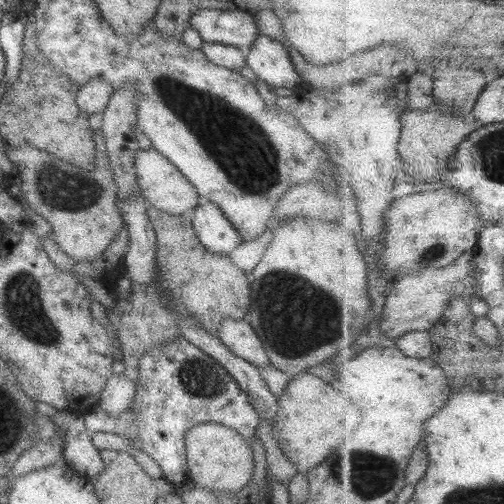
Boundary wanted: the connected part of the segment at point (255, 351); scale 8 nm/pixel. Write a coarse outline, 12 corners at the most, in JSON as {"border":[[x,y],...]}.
{"border":[[225,318],[217,336],[257,368],[270,365],[265,348],[244,320]]}

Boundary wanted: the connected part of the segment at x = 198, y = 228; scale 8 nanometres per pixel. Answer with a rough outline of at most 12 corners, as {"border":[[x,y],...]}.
{"border":[[200,200],[190,212],[199,243],[220,256],[242,240],[221,209]]}

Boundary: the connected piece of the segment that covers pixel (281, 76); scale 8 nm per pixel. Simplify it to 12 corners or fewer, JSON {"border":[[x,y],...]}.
{"border":[[258,34],[244,51],[259,81],[293,90],[302,82],[281,42]]}

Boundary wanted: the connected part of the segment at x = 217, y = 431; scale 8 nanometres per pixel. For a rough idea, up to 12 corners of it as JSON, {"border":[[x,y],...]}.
{"border":[[222,424],[187,430],[187,476],[197,488],[239,491],[250,445]]}

